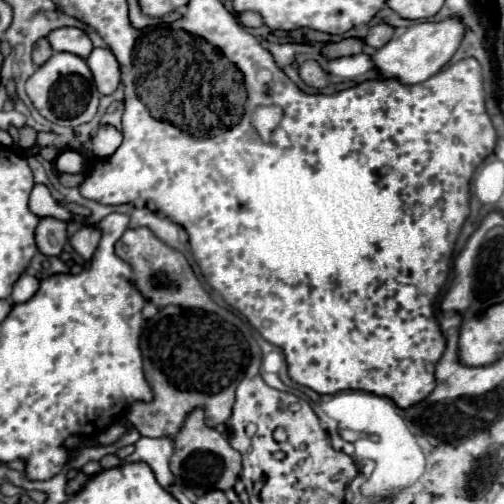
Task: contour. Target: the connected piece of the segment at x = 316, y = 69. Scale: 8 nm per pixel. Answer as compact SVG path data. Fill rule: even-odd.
M307 60L299 66L299 76L307 86L313 88L325 88L329 84L329 76L323 72L323 68L315 60Z

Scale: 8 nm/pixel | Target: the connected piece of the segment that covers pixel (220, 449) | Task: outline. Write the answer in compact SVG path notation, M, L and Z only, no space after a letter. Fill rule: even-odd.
M195 408L187 416L183 428L179 430L175 438L175 454L173 454L171 472L175 480L183 488L191 490L195 496L203 496L205 492L211 492L211 490L229 490L233 488L241 472L241 454L231 448L227 436L219 434L215 428L205 426L203 410Z

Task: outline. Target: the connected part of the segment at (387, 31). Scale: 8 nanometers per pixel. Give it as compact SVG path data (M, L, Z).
M381 22L381 24L377 24L377 26L373 26L369 30L369 34L365 38L365 44L371 46L371 48L381 48L381 46L385 46L393 38L393 32L395 32L393 26Z

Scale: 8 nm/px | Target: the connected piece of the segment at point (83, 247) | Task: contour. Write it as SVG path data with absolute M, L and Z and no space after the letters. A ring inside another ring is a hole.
M83 226L79 232L75 232L71 236L71 246L75 248L75 252L79 252L85 260L93 258L93 252L99 244L101 232L97 226Z

